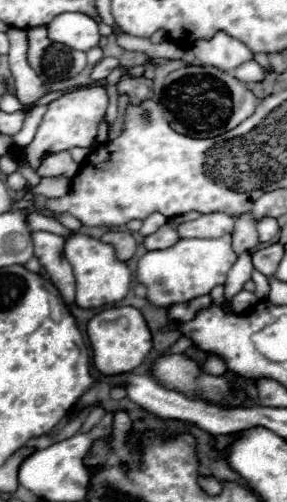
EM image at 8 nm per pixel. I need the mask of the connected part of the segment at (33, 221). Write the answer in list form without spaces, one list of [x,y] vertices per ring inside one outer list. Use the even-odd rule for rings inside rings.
[[[35,211],[29,215],[29,227],[31,227],[33,231],[51,231],[51,233],[61,235],[61,237],[65,237],[65,239],[69,239],[69,237],[73,235],[73,233],[71,233],[67,227],[63,227],[57,219],[45,217],[45,215],[35,213]]]

